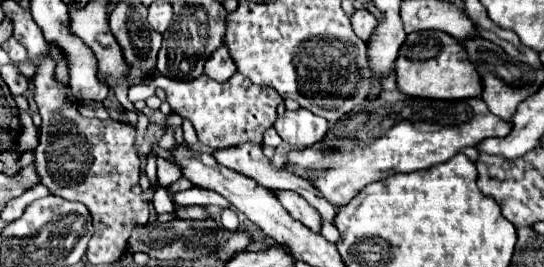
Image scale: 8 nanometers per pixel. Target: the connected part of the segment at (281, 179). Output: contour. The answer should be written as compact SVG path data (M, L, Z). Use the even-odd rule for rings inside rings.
M245 142L245 144L241 144L241 146L231 146L231 148L223 148L223 150L213 150L213 156L215 156L215 160L217 160L219 164L229 166L229 168L233 168L235 172L253 178L257 184L261 184L261 186L265 186L265 188L269 188L269 190L295 190L297 194L301 194L301 196L321 214L323 220L333 222L333 216L337 214L337 208L331 206L331 204L323 198L323 194L321 194L313 184L309 184L307 180L303 180L303 178L291 174L291 172L285 170L285 168L275 168L275 166L271 164L271 160L263 154L263 146L261 146L261 144Z

